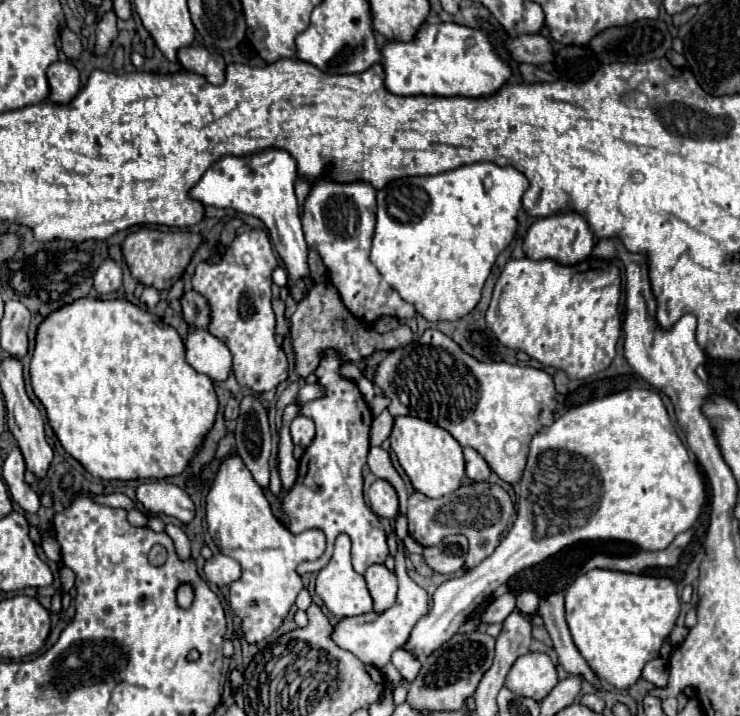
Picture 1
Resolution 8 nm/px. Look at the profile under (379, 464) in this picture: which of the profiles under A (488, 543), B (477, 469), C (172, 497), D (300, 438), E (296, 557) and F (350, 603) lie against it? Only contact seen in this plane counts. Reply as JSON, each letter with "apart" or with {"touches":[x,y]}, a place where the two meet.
{"A":{"touches":[407,505]},"B":"apart","C":"apart","D":"apart","E":"apart","F":"apart"}

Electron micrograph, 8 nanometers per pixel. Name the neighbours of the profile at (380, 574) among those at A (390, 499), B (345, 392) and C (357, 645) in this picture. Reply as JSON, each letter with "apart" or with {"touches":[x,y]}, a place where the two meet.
{"A":"apart","B":{"touches":[372,564]},"C":{"touches":[395,596]}}

